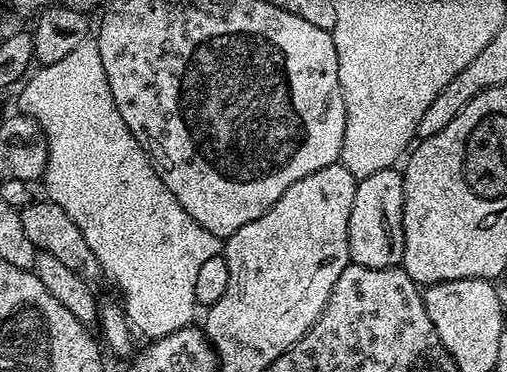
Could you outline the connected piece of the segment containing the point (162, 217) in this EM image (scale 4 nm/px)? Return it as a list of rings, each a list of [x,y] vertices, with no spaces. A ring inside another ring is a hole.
[[[88,38],[66,58],[61,58],[61,62],[44,64],[32,71],[18,92],[18,111],[36,120],[47,140],[47,168],[41,177],[41,184],[47,187],[46,199],[57,202],[77,222],[85,242],[89,242],[89,250],[97,254],[100,269],[106,275],[108,272],[123,291],[121,304],[132,329],[146,338],[158,338],[188,327],[197,311],[193,294],[197,274],[204,262],[220,255],[221,240],[185,214],[177,198],[169,194],[165,182],[157,178],[137,138],[129,134],[129,126],[117,114],[117,102],[113,102],[107,85],[98,43]]]

